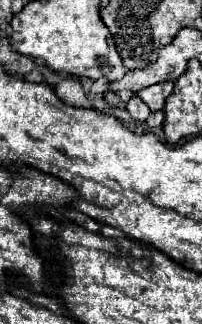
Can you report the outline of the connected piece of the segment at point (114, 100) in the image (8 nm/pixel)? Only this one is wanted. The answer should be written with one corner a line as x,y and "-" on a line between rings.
120,91
120,93
104,93
104,99
108,101
108,105
110,107
120,107
120,109
124,109
126,107
126,101
132,97
134,93
132,91

